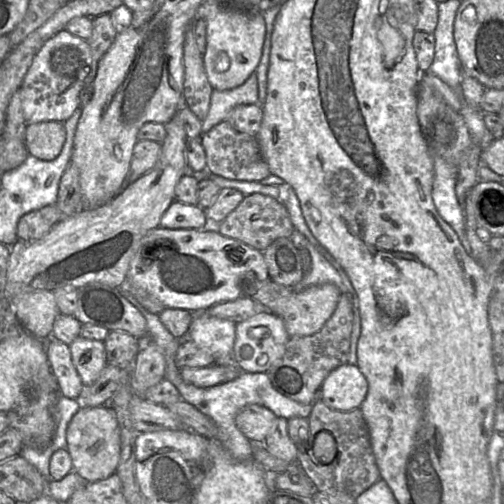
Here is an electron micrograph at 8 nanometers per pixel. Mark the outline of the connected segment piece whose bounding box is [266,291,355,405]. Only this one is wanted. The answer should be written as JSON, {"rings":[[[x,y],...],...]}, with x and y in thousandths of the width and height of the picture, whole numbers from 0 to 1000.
{"rings":[[[679,579],[663,619],[633,657],[613,667],[575,669],[560,710],[528,738],[552,778],[595,802],[615,802],[631,788],[651,742],[690,720],[702,601],[700,585]]]}

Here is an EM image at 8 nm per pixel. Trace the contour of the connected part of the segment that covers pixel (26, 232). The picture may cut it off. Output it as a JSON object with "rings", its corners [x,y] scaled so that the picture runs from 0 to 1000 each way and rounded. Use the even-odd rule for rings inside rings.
{"rings":[[[113,403],[62,419],[46,427],[36,440],[36,476],[50,480],[73,478],[87,470],[123,435],[125,425]]]}

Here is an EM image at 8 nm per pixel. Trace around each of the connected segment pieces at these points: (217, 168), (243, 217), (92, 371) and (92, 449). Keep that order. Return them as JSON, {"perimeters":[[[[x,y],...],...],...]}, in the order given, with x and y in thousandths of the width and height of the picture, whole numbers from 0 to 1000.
{"perimeters":[[[[440,240],[401,266],[399,284],[409,306],[409,341],[421,347],[458,357],[512,361],[538,347],[532,325],[518,306],[510,274],[466,258],[450,240]]],[[[520,385],[486,389],[474,409],[433,446],[419,446],[437,464],[482,480],[518,500],[552,472],[575,472],[585,456],[563,401]]],[[[155,667],[137,683],[143,716],[167,768],[185,762],[214,724],[206,677]]],[[[161,806],[135,845],[131,871],[145,935],[169,958],[208,952],[230,938],[238,917],[240,867],[230,821],[220,806]]]]}

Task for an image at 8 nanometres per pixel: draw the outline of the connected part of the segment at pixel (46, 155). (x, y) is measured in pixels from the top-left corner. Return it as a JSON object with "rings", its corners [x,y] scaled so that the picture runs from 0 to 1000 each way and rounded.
{"rings":[[[77,242],[52,252],[48,282],[60,308],[85,319],[105,319],[121,306],[131,270],[127,244]]]}

